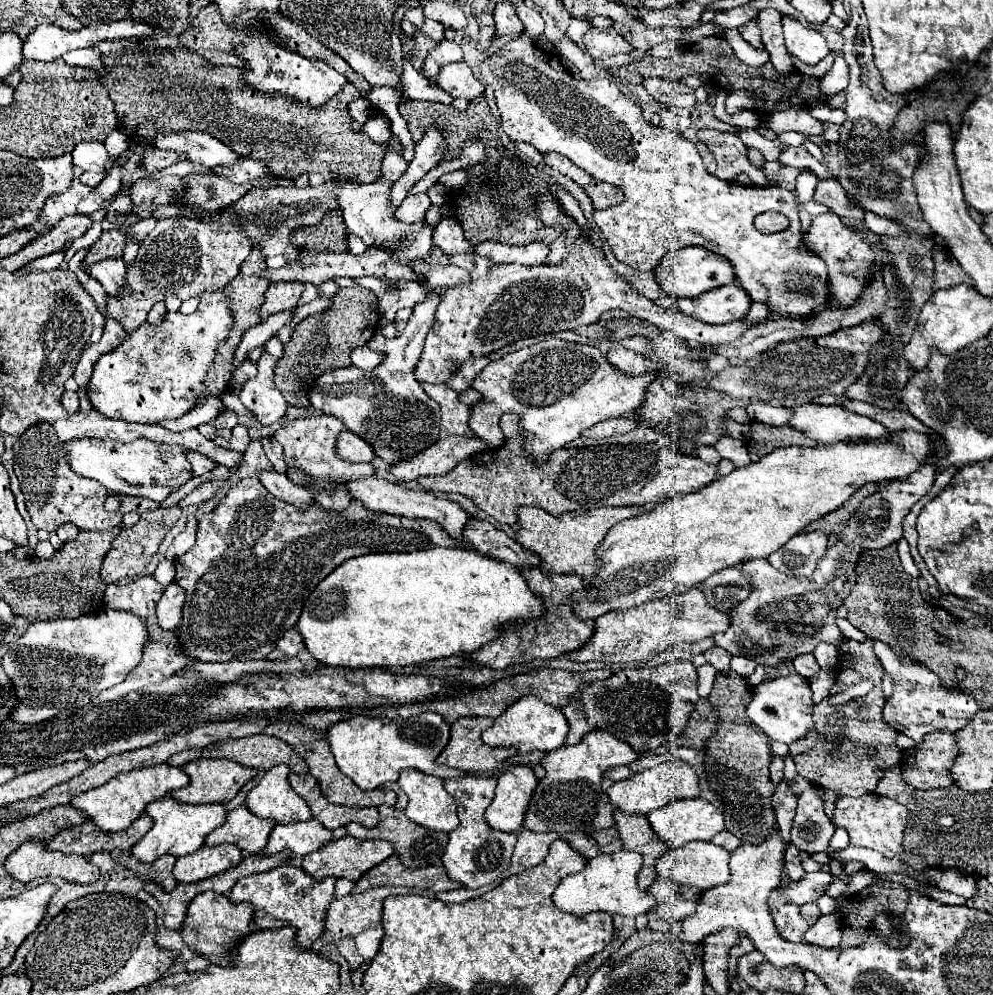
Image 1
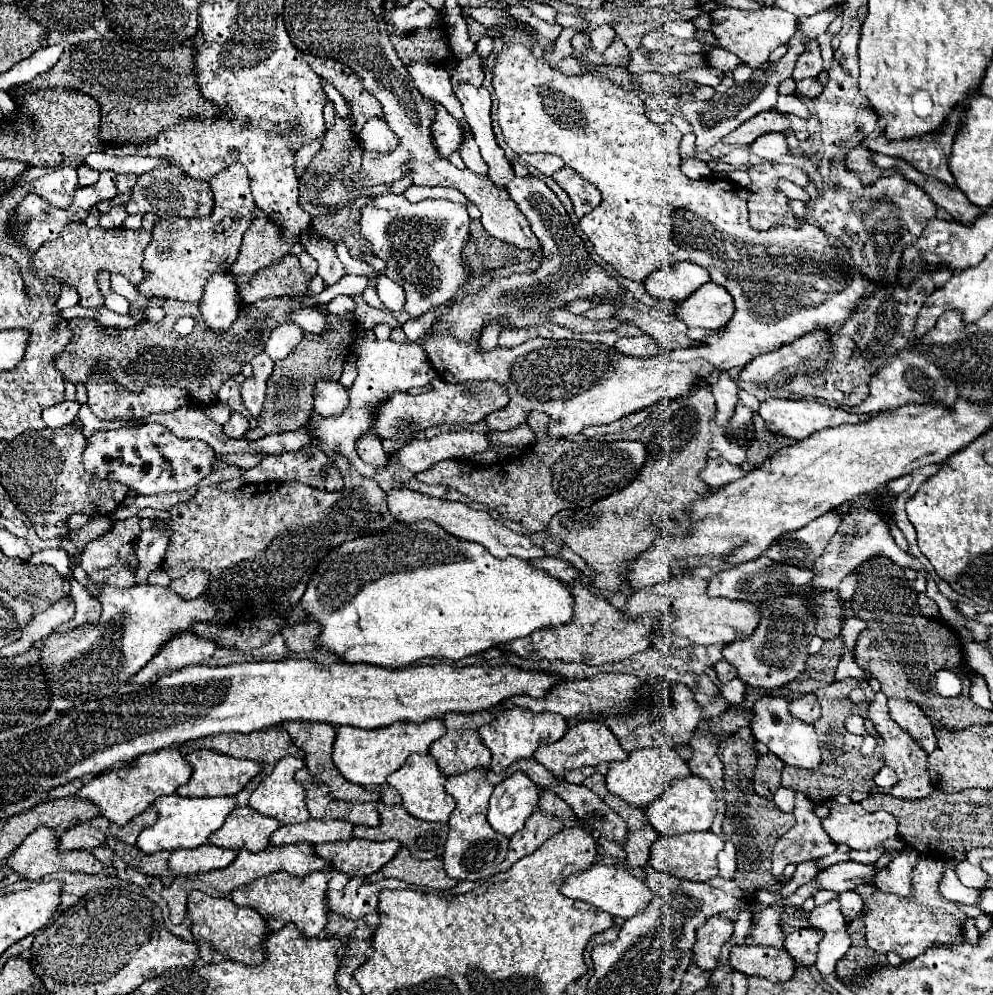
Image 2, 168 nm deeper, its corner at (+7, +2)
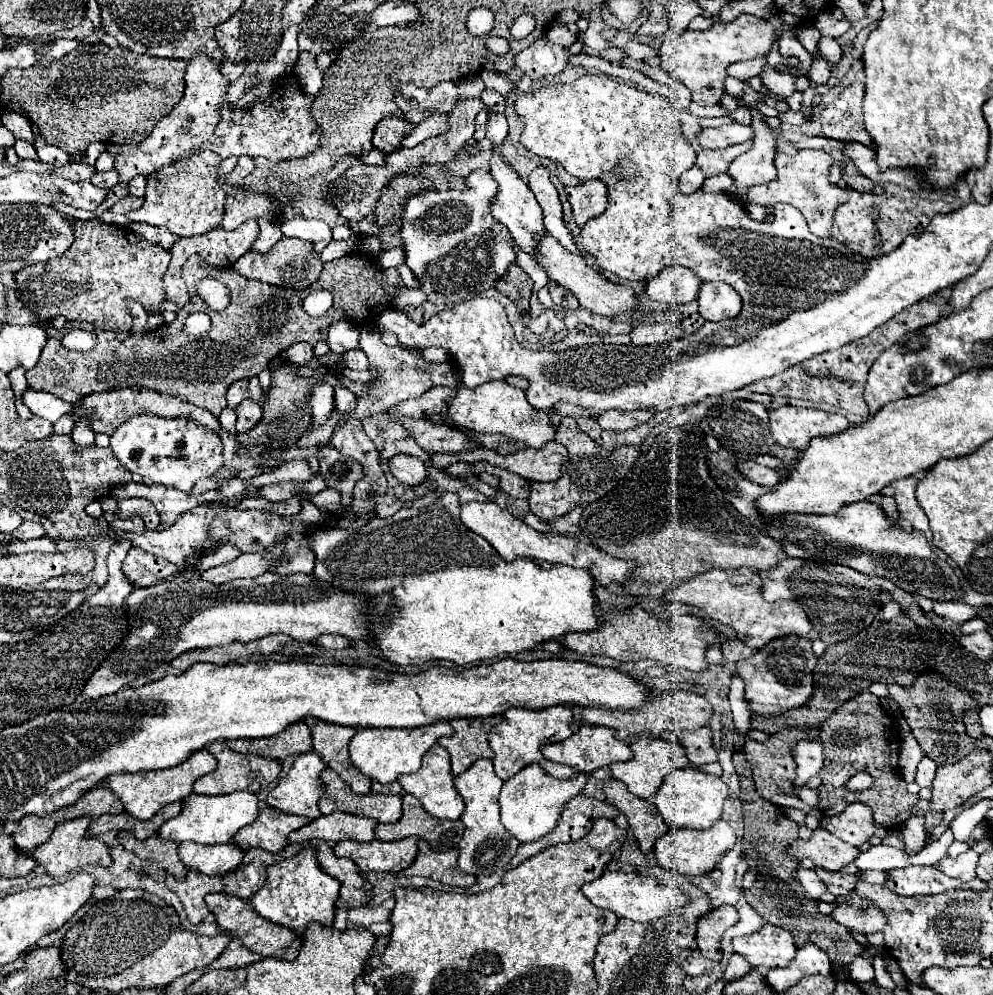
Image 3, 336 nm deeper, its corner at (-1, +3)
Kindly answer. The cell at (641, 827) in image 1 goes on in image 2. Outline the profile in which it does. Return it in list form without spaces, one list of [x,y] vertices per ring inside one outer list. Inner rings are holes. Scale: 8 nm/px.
[[[606,795],[604,803],[608,807],[612,807],[622,821],[628,825],[628,837],[624,843],[624,851],[626,851],[626,865],[628,867],[644,867],[648,863],[648,853],[652,843],[658,841],[660,833],[648,825],[644,809],[640,807],[630,807],[624,799],[616,797],[616,795]]]

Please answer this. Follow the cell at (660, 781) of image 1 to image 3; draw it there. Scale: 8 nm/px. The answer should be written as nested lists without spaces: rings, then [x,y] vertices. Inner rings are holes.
[[[642,736],[638,738],[638,742],[630,744],[632,752],[634,752],[634,758],[628,760],[628,762],[616,762],[610,766],[612,770],[612,778],[620,780],[626,784],[626,788],[638,796],[638,798],[644,798],[644,800],[650,800],[656,790],[660,788],[662,780],[676,768],[686,768],[690,762],[686,758],[686,752],[684,752],[684,746],[678,742],[678,740],[664,740],[660,736]]]

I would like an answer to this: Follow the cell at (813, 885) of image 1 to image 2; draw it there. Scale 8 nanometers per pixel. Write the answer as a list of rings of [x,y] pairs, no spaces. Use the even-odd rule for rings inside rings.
[[[844,861],[838,865],[830,865],[822,869],[814,881],[820,885],[820,889],[842,893],[848,889],[856,889],[860,883],[872,881],[872,875],[876,873],[874,865],[862,865],[854,861]]]

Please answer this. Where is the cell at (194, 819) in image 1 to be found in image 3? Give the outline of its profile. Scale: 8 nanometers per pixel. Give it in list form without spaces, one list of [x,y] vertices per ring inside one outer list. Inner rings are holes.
[[[232,792],[226,796],[198,796],[190,794],[184,798],[182,812],[168,820],[158,836],[164,840],[174,840],[174,842],[198,842],[198,844],[228,844],[236,836],[236,832],[248,824],[252,824],[258,816],[258,798],[252,792]]]

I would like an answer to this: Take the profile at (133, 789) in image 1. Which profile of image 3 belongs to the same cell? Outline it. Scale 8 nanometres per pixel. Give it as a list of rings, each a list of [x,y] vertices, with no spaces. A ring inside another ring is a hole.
[[[198,750],[186,762],[174,766],[174,770],[154,770],[154,774],[112,774],[110,778],[106,778],[106,786],[124,802],[126,812],[140,820],[150,820],[162,806],[190,796],[194,782],[214,768],[216,758],[208,750]]]

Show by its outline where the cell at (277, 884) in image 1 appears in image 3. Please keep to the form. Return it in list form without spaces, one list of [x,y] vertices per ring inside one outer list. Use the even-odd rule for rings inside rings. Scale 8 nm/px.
[[[302,850],[300,854],[268,868],[266,884],[252,896],[252,906],[258,914],[262,914],[262,918],[268,918],[270,922],[282,924],[302,934],[308,922],[332,926],[338,890],[340,882],[320,870],[316,854],[312,850]]]

